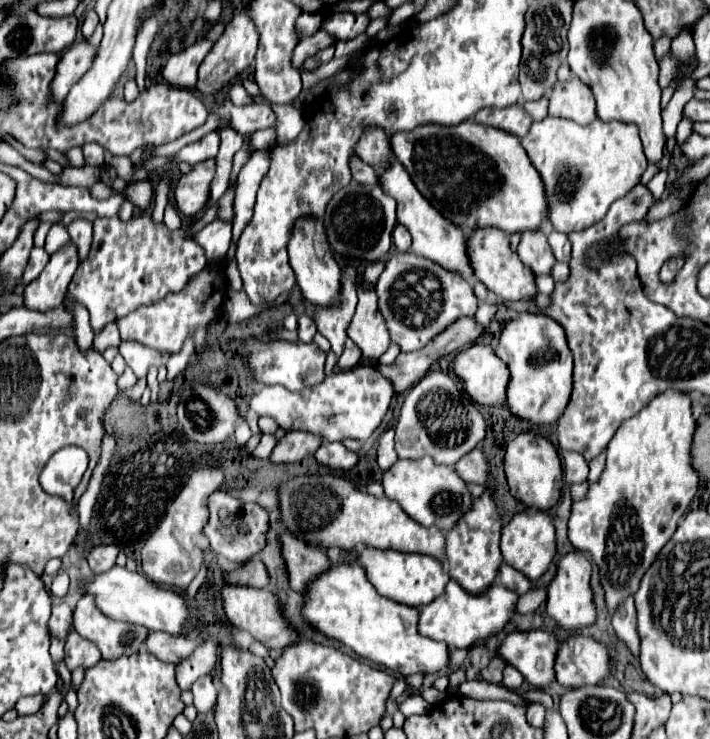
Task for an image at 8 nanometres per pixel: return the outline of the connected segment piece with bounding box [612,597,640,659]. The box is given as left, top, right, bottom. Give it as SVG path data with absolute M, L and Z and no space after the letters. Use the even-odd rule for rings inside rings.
M628 597L620 605L620 609L616 609L616 613L612 615L612 627L616 635L620 637L620 641L624 641L626 647L632 651L632 655L638 659L640 657L640 637L636 631L636 607L634 607L632 597Z

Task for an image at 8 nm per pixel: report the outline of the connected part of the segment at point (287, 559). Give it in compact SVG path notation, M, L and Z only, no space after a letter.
M280 531L278 541L290 589L304 593L308 579L312 579L312 575L320 575L320 571L326 571L330 563L318 547L294 537L290 531Z

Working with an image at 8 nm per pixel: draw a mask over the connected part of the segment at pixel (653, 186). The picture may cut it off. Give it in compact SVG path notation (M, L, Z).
M664 169L664 171L660 171L660 173L648 183L648 189L650 189L656 197L660 197L662 191L666 189L666 181L668 181L668 171Z

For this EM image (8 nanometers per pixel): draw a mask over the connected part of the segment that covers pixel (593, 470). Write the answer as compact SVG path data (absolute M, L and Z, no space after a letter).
M598 455L598 457L596 457L596 459L592 459L592 463L590 463L588 485L592 485L592 483L596 483L596 481L598 481L598 477L600 477L600 473L602 473L602 469L604 469L604 455Z

